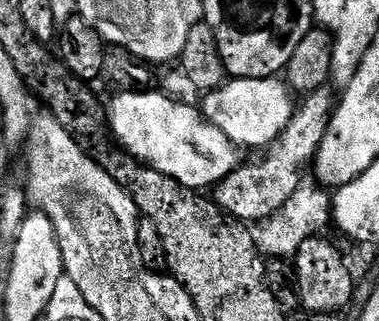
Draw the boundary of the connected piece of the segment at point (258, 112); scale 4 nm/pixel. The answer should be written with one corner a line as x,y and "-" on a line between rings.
241,77
228,80
219,89
206,94
202,98
201,112
236,147
242,147
244,150
245,148
262,150
273,144
285,131
297,106
295,101
291,102
291,99
293,93
282,80
275,77
261,79

